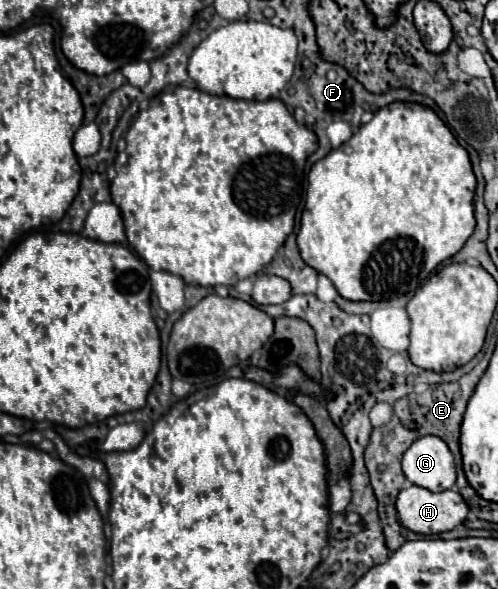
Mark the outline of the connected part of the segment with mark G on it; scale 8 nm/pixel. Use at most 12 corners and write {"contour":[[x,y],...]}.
{"contour":[[438,436],[404,452],[412,484],[442,492],[456,484],[454,456]]}

